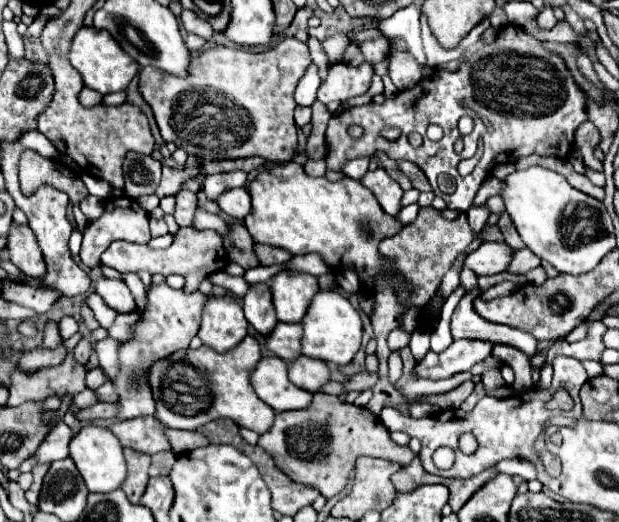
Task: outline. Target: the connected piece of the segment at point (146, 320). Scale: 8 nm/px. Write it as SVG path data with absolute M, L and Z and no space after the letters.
M166 282L160 286L148 288L148 304L142 310L142 320L136 326L134 338L128 340L126 344L122 344L122 348L120 348L120 374L114 382L118 396L120 396L118 418L130 420L130 418L154 414L154 398L152 398L152 392L150 392L150 386L146 380L148 368L154 360L166 358L176 350L188 348L190 340L198 332L200 316L202 316L206 300L208 300L208 296L202 292L184 294L182 290L168 288Z

